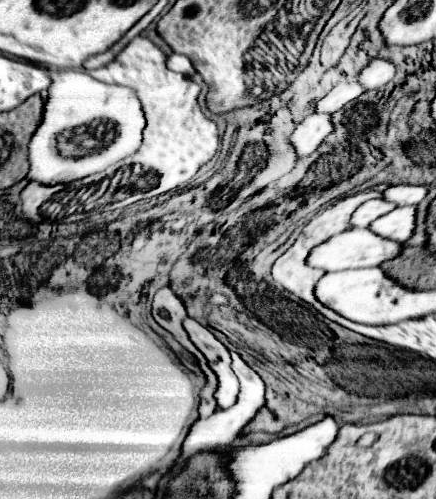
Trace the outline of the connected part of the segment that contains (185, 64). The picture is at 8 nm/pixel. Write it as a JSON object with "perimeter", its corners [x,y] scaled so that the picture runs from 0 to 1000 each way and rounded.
{"perimeter":[[[399,106],[390,110],[385,118],[385,134],[417,146],[417,150],[445,150],[445,134],[440,134],[440,122],[427,114],[427,110],[413,110],[413,106]]]}

